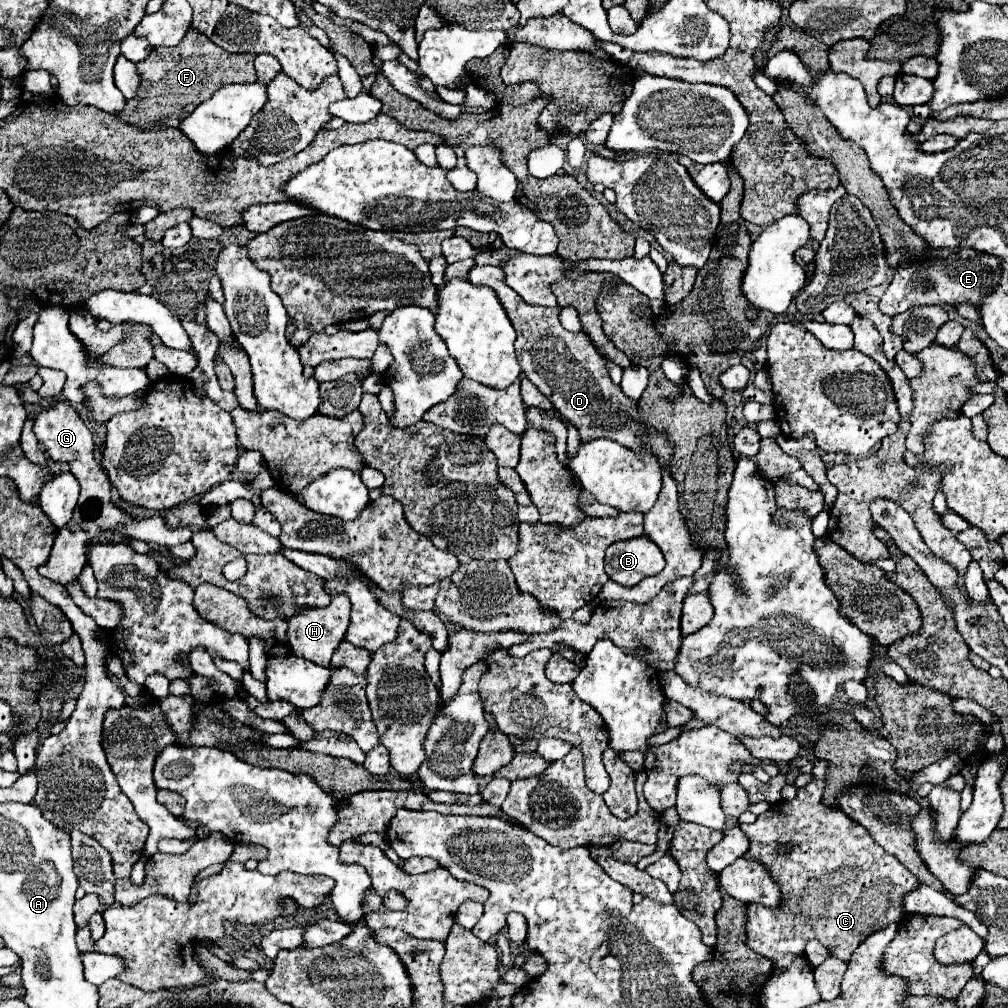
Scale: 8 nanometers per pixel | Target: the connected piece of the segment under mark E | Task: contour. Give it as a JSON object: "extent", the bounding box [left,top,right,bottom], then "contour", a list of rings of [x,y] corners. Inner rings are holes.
{"extent":[880,246,1002,316],"contour":[[[926,246],[924,260],[904,260],[894,266],[894,278],[880,300],[880,310],[888,316],[896,316],[912,306],[924,304],[972,304],[974,308],[982,308],[986,296],[1000,284],[1002,266],[1000,258],[988,252],[976,252],[958,258],[958,252],[950,248],[930,248]]]}

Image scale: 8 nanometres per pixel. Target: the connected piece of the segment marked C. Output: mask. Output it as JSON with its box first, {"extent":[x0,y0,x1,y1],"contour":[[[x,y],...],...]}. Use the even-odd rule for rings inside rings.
{"extent":[740,760,920,1000],"contour":[[[818,760],[812,770],[814,780],[808,786],[798,788],[794,800],[776,802],[768,812],[758,816],[754,824],[740,824],[740,828],[750,838],[752,848],[746,858],[764,860],[784,896],[784,906],[778,910],[748,904],[748,946],[758,954],[768,956],[778,968],[786,968],[794,956],[804,952],[810,938],[820,940],[834,956],[828,956],[814,968],[814,976],[822,1000],[834,1000],[846,972],[846,962],[842,960],[848,960],[872,932],[878,932],[892,922],[900,922],[904,916],[902,900],[908,892],[916,890],[920,882],[840,808],[822,804],[826,770],[828,762]],[[782,844],[794,846],[790,856],[776,856],[776,850]]]}

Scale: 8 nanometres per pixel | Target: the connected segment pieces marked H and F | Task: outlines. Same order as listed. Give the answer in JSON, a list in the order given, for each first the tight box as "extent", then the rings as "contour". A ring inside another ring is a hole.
[{"extent":[288,594,350,666],"contour":[[[334,594],[332,596],[332,604],[328,604],[326,608],[298,608],[294,616],[290,616],[288,622],[288,644],[290,650],[296,656],[302,656],[306,660],[312,660],[320,666],[330,666],[330,658],[334,654],[334,650],[338,648],[338,644],[342,642],[348,624],[350,624],[350,598],[346,594]]]},{"extent":[114,28,256,130],"contour":[[[190,28],[178,46],[154,48],[146,60],[136,64],[138,74],[142,74],[138,94],[126,100],[124,110],[114,116],[126,124],[134,124],[138,130],[178,128],[180,122],[220,86],[256,82],[254,58],[252,54],[230,54],[208,36]]]}]

